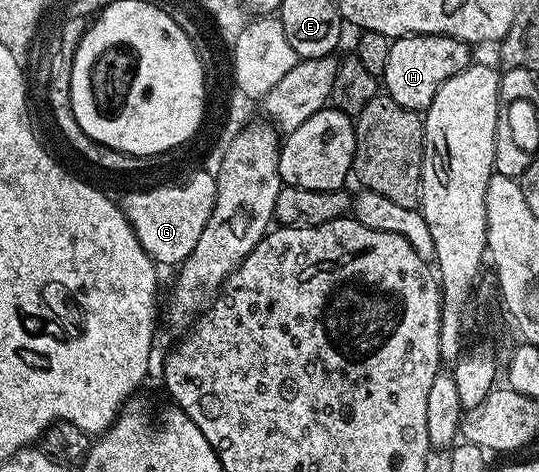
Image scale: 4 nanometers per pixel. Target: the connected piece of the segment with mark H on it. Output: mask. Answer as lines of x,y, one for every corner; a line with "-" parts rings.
415,35
414,37
396,37
392,40
389,51
389,63
385,63
385,71
381,78
382,88
386,96
392,97
401,107
416,111
426,111
429,103
433,103
433,95
453,75
472,64
472,46
466,41
458,41
452,37
437,35

